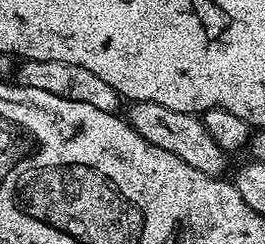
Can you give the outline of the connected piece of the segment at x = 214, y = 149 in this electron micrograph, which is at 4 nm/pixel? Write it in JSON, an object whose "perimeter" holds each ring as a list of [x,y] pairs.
{"perimeter":[[[155,101],[130,102],[127,118],[131,129],[143,137],[143,141],[151,141],[151,145],[159,145],[159,149],[167,149],[167,153],[175,153],[191,169],[199,169],[199,173],[208,175],[224,176],[225,166],[228,165],[230,156],[207,133],[204,118],[191,113],[179,113],[179,109],[167,109],[167,105],[159,105]]]}

